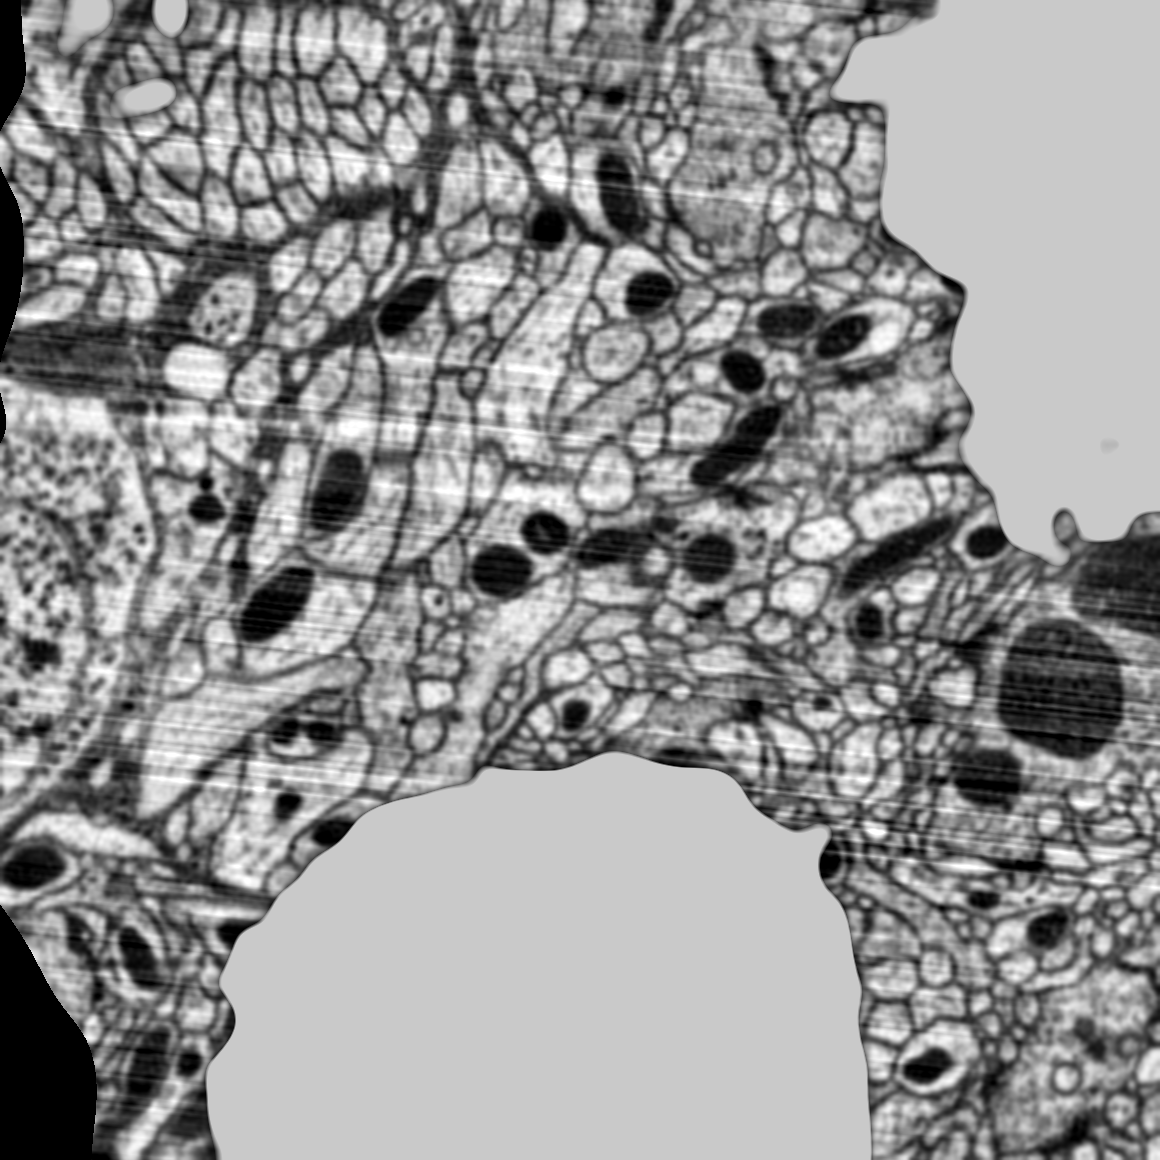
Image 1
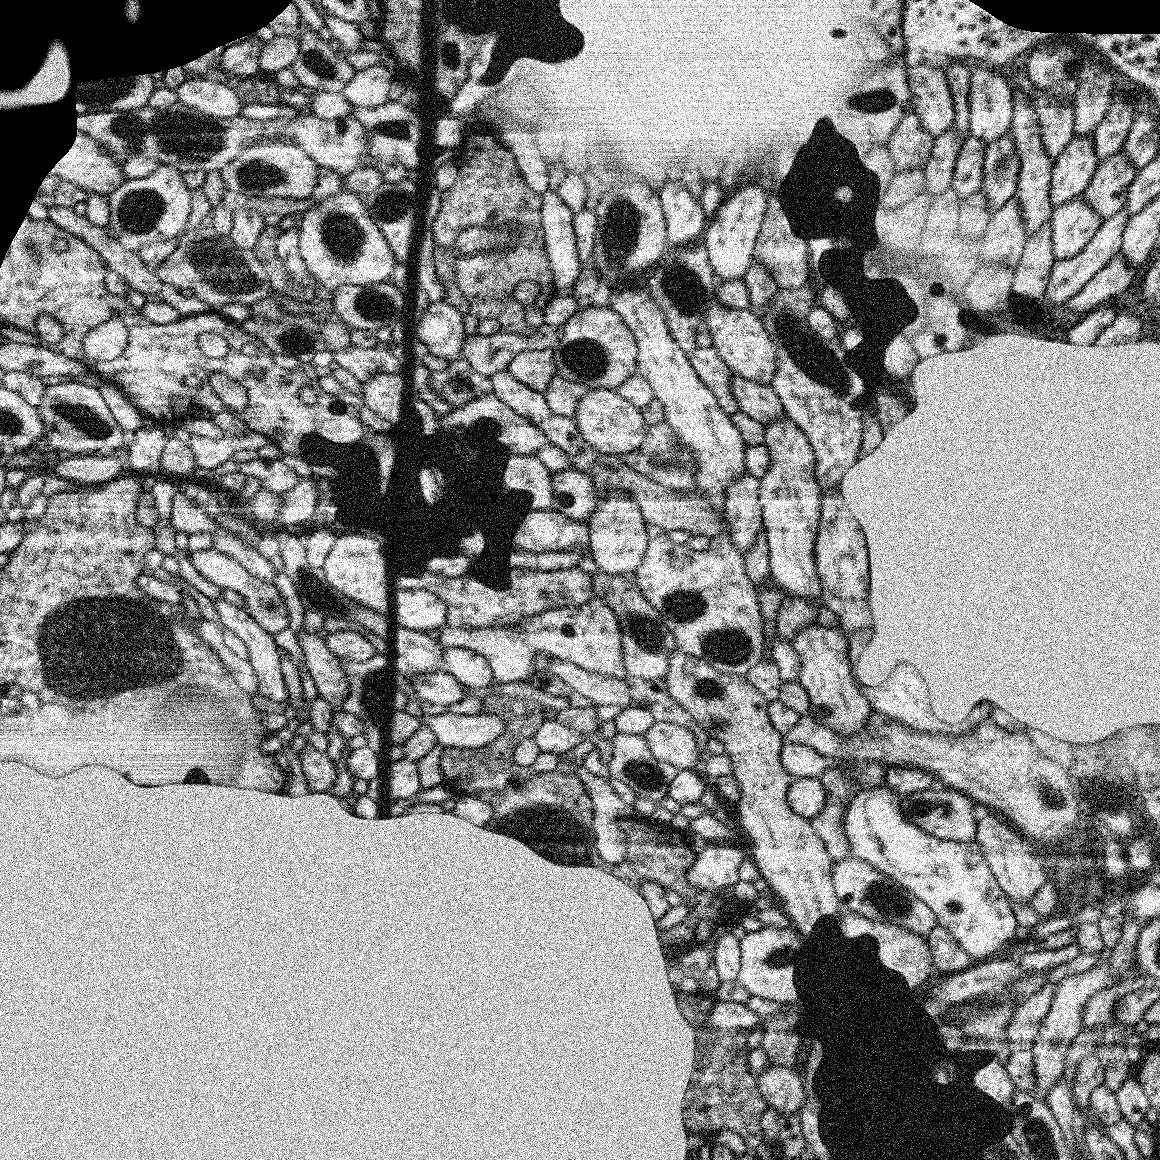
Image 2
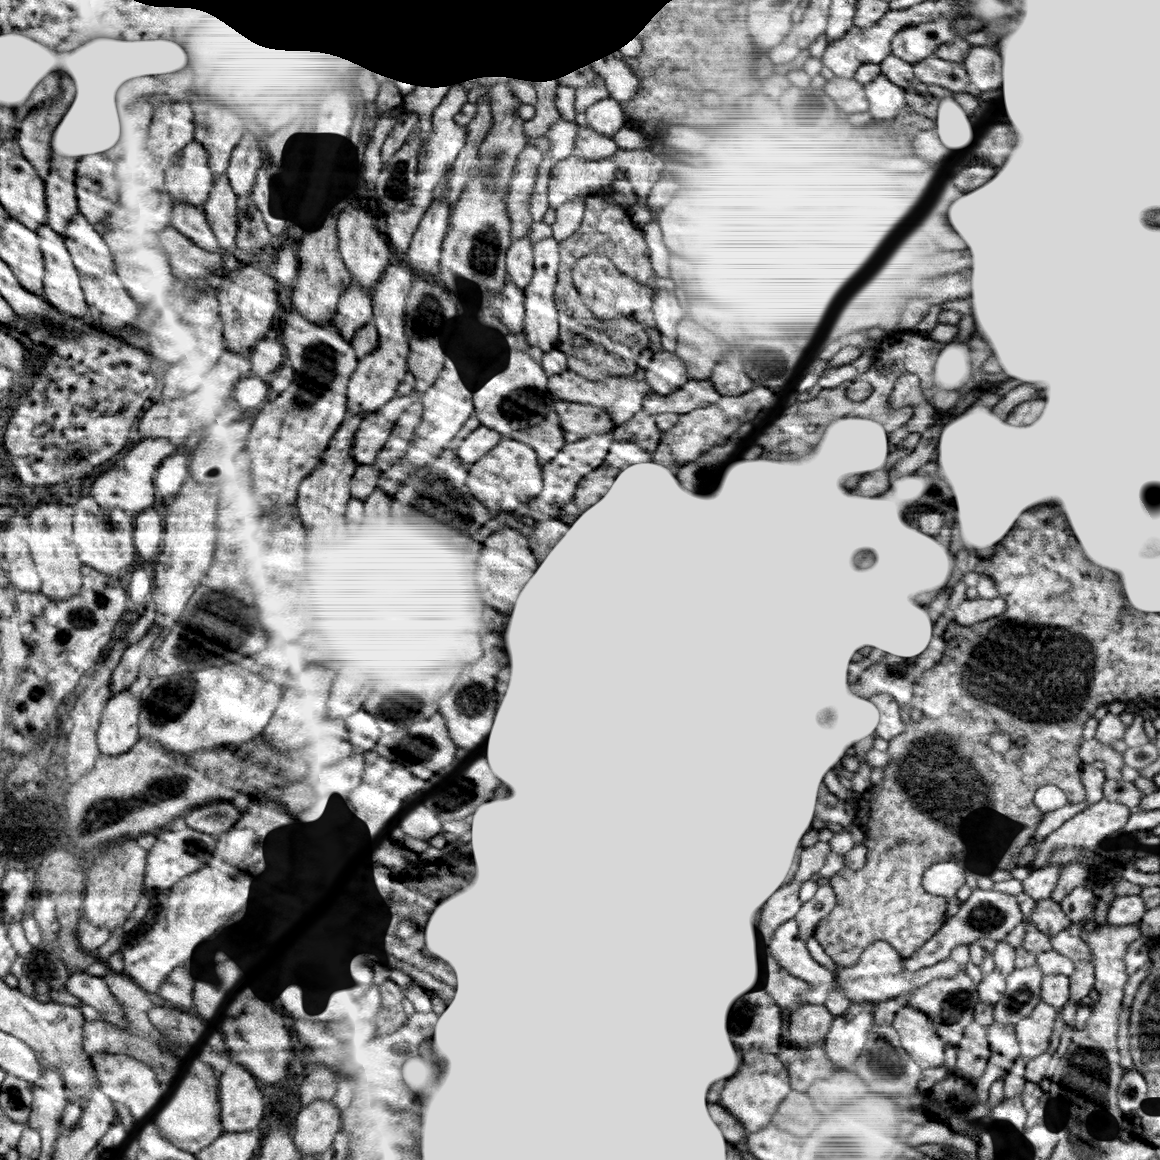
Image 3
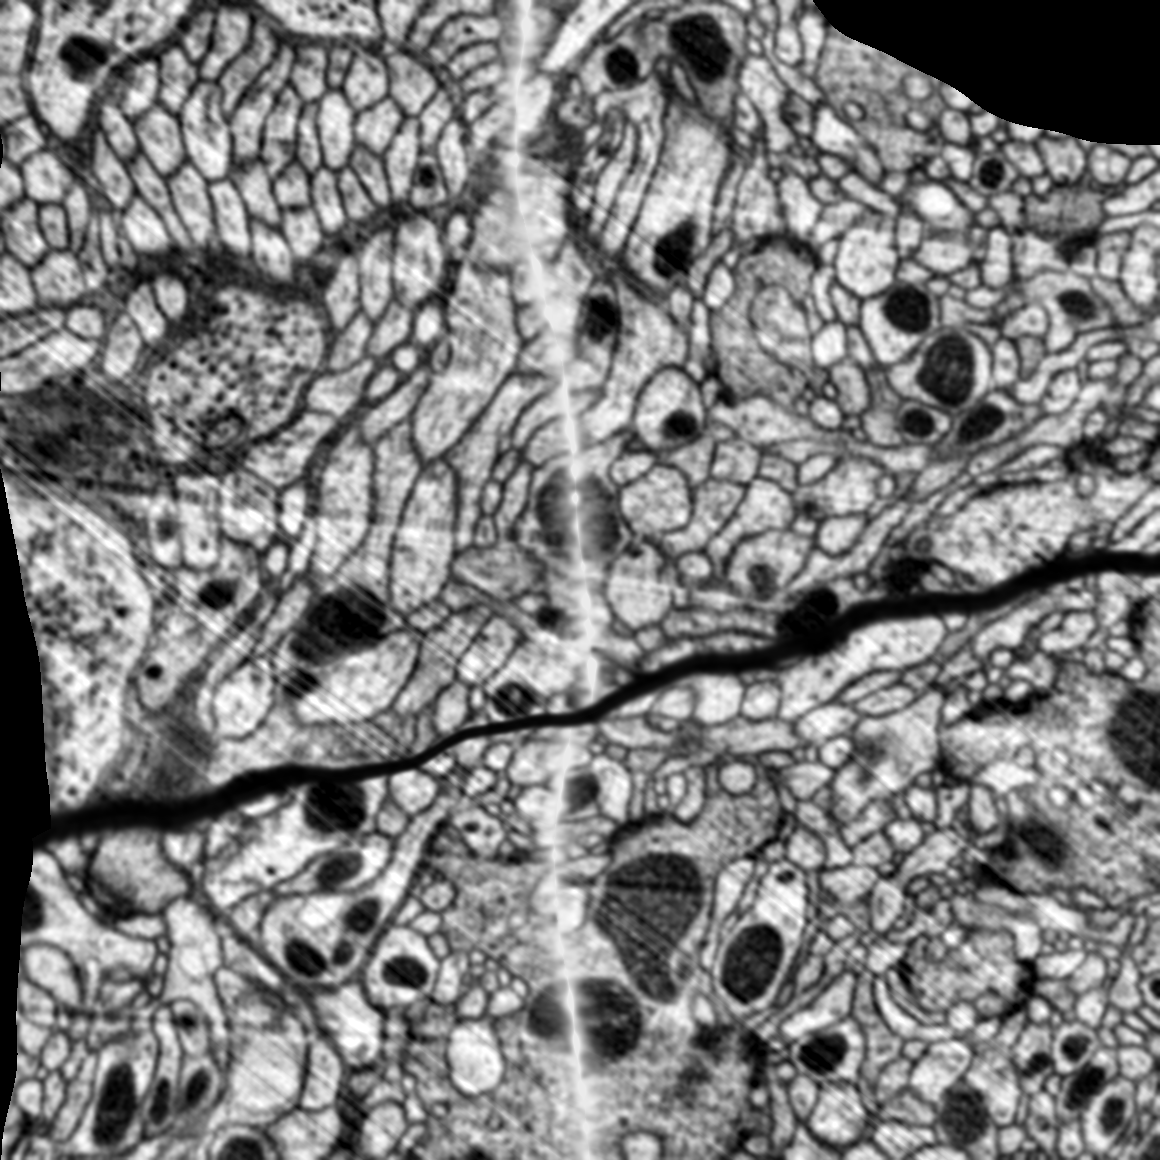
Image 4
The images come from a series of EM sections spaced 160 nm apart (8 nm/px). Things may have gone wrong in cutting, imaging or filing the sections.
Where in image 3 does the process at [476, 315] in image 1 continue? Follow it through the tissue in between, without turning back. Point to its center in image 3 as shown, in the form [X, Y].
[375, 380]

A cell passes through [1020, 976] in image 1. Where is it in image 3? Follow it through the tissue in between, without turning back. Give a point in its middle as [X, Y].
[915, 1032]

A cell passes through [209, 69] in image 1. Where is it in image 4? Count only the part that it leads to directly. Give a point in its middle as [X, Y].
[234, 79]

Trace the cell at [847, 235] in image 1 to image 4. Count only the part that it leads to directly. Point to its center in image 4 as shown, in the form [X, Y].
[852, 394]

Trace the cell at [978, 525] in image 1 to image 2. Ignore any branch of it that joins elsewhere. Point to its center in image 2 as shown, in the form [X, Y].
[264, 602]

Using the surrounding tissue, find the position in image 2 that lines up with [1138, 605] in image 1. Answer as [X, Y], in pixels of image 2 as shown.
[117, 665]

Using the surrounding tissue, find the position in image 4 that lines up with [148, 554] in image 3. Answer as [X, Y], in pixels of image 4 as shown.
[288, 537]

